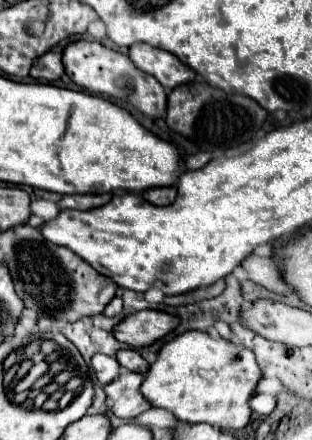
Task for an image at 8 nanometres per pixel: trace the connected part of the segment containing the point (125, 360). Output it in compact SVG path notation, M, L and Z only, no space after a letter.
M122 349L122 351L118 351L116 359L118 359L118 363L120 363L124 369L134 371L134 373L142 373L142 375L146 375L146 371L148 371L148 367L150 367L150 365L146 363L146 359L144 359L138 351L134 351L134 349Z

